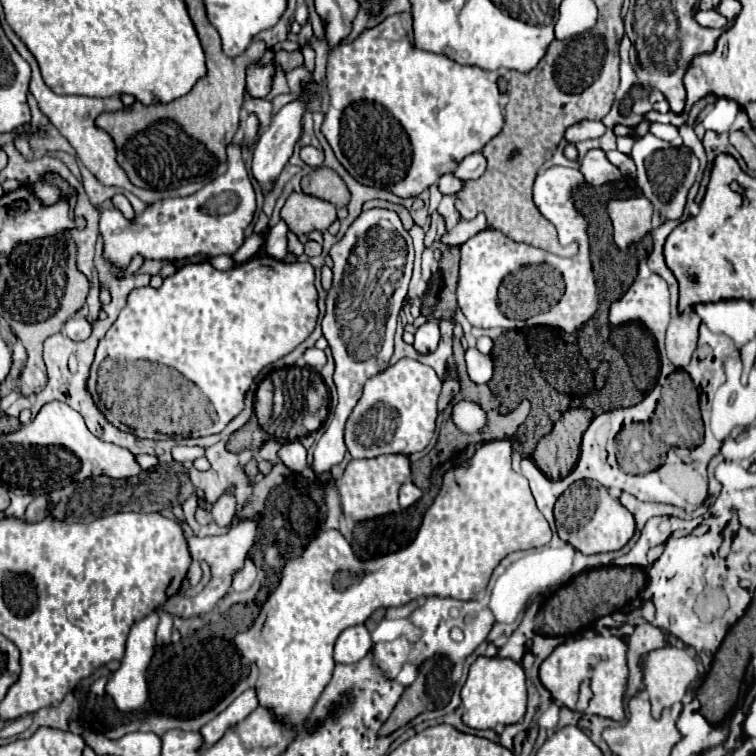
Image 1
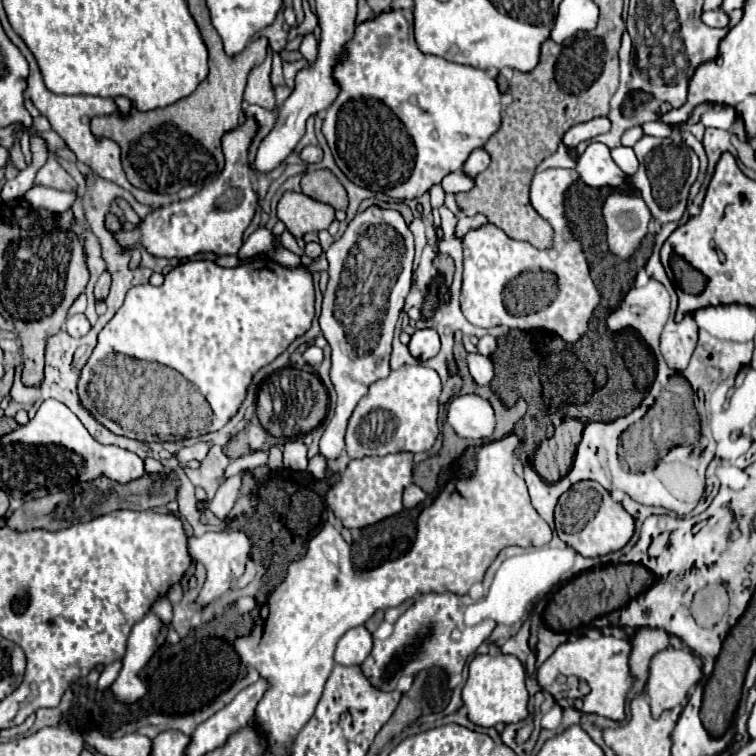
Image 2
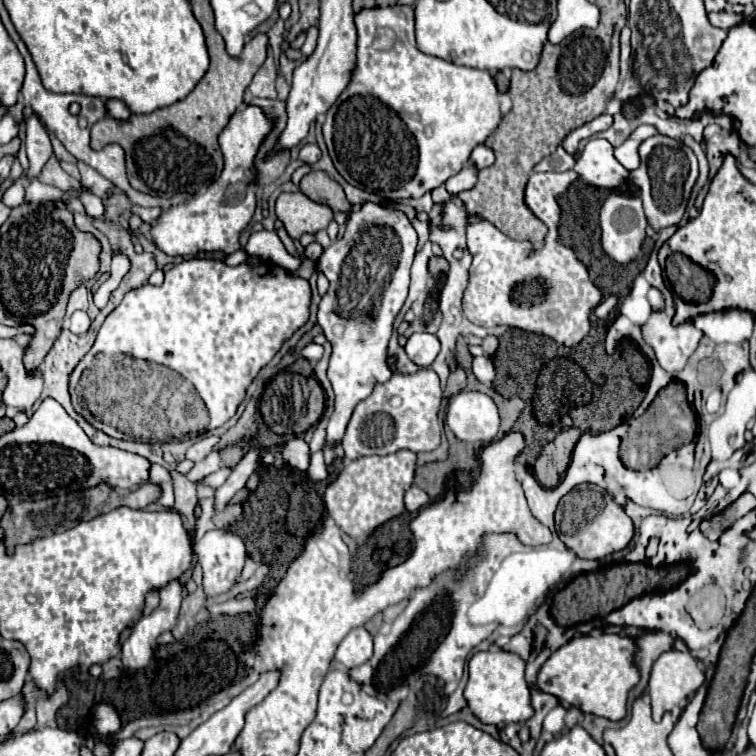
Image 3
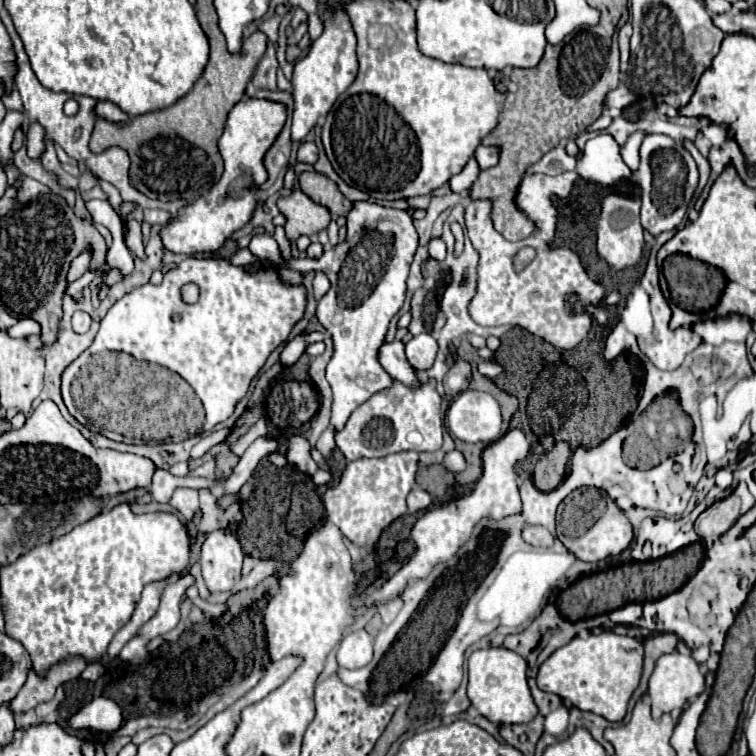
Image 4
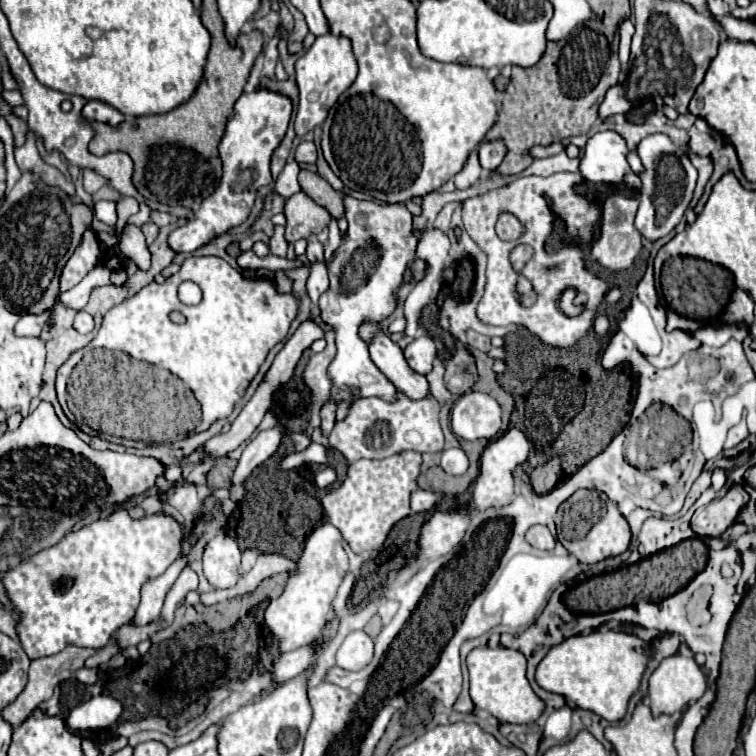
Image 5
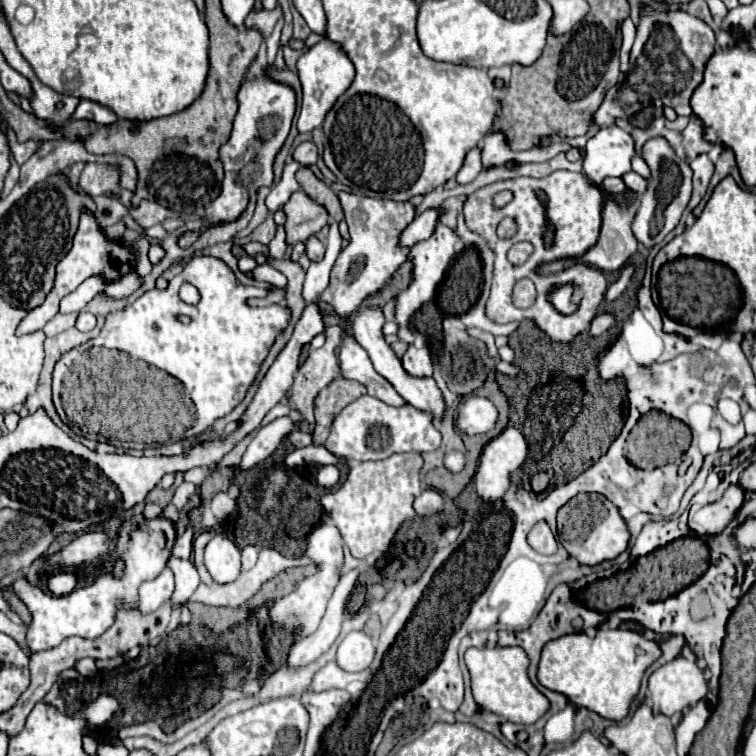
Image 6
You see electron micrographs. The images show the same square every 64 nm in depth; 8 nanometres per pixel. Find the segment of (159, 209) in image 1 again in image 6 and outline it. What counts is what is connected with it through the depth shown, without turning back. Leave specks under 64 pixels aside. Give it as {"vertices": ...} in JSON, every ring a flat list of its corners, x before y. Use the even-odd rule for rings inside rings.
{"vertices":[[256,76,254,82,244,82,238,92,238,114,232,122,232,132,228,142,220,148,220,160,224,164,224,182,222,192,208,204,204,210,204,220,208,226,202,226,198,230,190,230,178,236,178,246,188,248,192,246,210,226,218,226,224,222,234,222,240,218,240,214,246,210,250,192,256,192,260,186,272,186,274,174,272,164,274,156,278,154,280,146,284,144,290,124,296,110,296,96,294,90,286,84,278,84,270,80,268,76]]}

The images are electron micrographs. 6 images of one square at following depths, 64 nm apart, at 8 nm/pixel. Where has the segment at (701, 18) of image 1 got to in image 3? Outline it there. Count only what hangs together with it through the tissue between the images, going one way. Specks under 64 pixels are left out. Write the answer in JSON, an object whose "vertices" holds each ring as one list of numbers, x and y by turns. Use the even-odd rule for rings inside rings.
{"vertices":[[710,12,708,14,710,24,716,28,722,28,722,30,730,30,732,26,742,22,744,18,746,18,746,14,734,14,734,12]]}

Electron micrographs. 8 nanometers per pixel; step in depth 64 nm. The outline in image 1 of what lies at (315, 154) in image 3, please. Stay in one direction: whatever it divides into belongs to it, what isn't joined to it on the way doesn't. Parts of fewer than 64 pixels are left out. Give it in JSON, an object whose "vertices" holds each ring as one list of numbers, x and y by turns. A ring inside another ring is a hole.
{"vertices":[[304,146,304,148,300,150,300,158,302,158,310,168,320,168,322,162,324,162,324,154,322,154,318,148,314,148,314,146]]}

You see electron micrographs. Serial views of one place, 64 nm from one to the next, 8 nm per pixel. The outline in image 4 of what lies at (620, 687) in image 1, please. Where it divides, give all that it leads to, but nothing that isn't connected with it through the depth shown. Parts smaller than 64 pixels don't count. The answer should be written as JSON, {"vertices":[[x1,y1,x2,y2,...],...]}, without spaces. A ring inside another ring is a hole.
{"vertices":[[604,630,588,638,574,637,558,648,540,666,536,682,544,692,558,694,568,708,580,708,604,716,610,722,620,722,626,716,632,692,638,688,642,674,644,646,640,640]]}

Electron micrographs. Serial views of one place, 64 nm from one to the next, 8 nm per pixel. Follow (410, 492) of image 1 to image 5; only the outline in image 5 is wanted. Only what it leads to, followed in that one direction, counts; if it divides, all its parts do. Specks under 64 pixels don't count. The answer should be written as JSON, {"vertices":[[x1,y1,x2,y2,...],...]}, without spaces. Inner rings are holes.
{"vertices":[[416,490,416,492,412,492,410,508,412,508,412,512,428,512,436,506,436,502,438,502,436,494,432,494,428,490]]}

